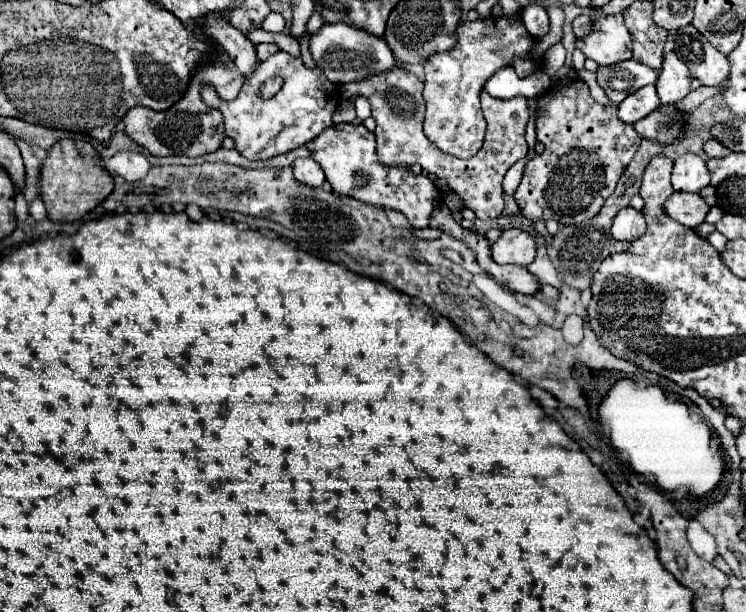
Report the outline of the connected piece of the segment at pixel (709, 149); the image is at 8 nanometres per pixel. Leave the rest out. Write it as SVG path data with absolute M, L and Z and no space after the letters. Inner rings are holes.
M712 138L704 144L704 152L708 154L708 158L724 158L730 154L730 150L726 146L722 146L722 142L712 140Z

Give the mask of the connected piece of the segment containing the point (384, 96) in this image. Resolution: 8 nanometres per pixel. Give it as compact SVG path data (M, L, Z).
M396 66L390 72L370 76L356 84L344 84L342 96L364 96L368 98L372 106L372 116L376 118L376 140L378 140L378 160L386 166L394 164L420 164L426 174L434 174L438 178L444 178L464 204L476 212L480 220L492 220L498 218L504 210L504 190L502 180L506 170L518 160L524 158L528 152L528 144L524 140L526 124L530 118L530 108L526 98L518 96L512 100L494 100L486 92L482 96L482 110L484 118L488 122L488 134L480 148L480 152L470 160L460 160L450 154L442 154L422 132L424 116L426 116L426 104L422 98L422 82L404 68Z

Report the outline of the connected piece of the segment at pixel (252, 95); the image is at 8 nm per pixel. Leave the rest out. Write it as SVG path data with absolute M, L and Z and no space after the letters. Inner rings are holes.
M280 50L258 64L258 70L244 82L244 88L236 100L226 102L218 98L214 88L210 88L208 84L202 84L200 96L204 104L222 112L226 136L236 140L236 148L250 160L264 160L294 150L314 140L322 130L330 128L332 114L338 108L340 88L338 84L326 80L320 68L306 68L300 56L296 58ZM276 76L284 80L280 92L276 92L272 98L262 98L262 84Z

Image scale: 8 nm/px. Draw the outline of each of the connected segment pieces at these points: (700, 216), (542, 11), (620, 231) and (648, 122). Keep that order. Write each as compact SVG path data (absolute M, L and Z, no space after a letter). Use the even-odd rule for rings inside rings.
M674 192L668 198L664 210L670 218L678 220L680 224L684 224L688 228L696 228L704 222L710 206L700 194L678 194L678 192Z
M530 4L522 10L522 20L524 20L524 26L526 30L534 36L534 38L542 38L546 36L546 32L550 30L550 18L548 18L548 12L544 6L540 4Z
M622 208L618 212L618 216L612 222L612 236L614 240L624 240L624 242L632 242L634 238L642 236L646 230L646 222L644 222L644 214L634 210L634 208Z
M674 104L660 106L656 112L652 112L650 116L646 116L634 124L636 132L642 138L660 140L662 144L676 140L682 132L682 126L684 126L684 116L676 112Z

